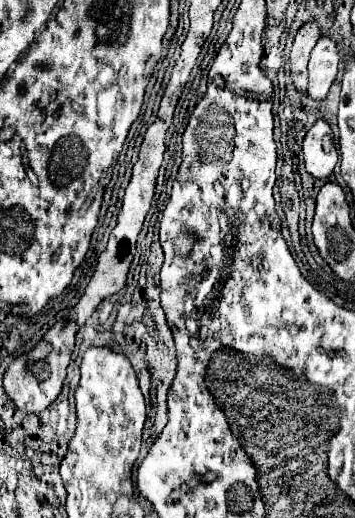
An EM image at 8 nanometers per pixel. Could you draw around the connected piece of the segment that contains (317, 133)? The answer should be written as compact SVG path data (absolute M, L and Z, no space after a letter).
M317 119L315 125L307 131L303 141L303 153L305 167L313 177L325 179L327 173L333 171L337 163L337 149L333 131L325 119Z

